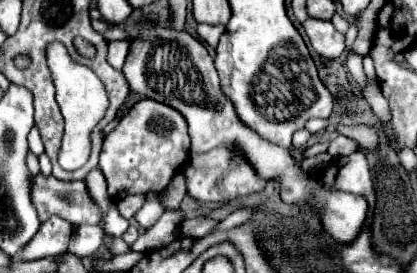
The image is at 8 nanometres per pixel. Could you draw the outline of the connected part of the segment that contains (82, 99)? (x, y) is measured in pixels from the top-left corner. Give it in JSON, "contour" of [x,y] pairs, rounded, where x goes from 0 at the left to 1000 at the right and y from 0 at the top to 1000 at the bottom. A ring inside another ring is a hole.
{"contour":[[[134,154],[115,168],[115,242],[129,286],[129,315],[134,315],[134,366],[158,440],[158,476],[153,476],[139,593],[153,623],[187,623],[206,601],[216,571],[216,535],[221,535],[216,491],[221,491],[221,469],[249,432],[249,410],[259,396],[259,344],[240,286],[211,242],[177,227],[158,168],[144,154],[139,154],[139,176],[134,176]]]}

